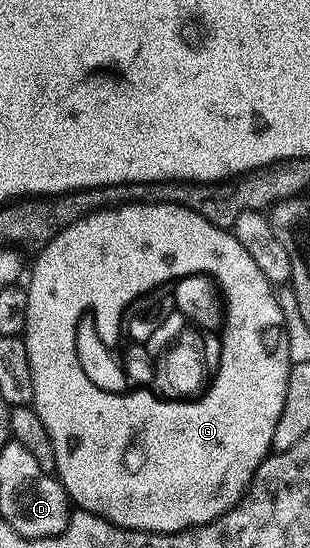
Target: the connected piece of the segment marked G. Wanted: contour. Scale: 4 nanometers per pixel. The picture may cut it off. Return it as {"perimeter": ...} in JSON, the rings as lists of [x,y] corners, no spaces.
{"perimeter":[[[121,204],[119,208],[105,208],[72,222],[72,226],[60,230],[60,234],[56,234],[52,238],[52,242],[44,245],[35,256],[38,257],[35,258],[34,269],[30,272],[30,284],[25,285],[28,294],[28,322],[24,333],[26,353],[32,374],[32,390],[34,391],[32,407],[34,413],[40,418],[40,422],[44,422],[44,430],[48,430],[48,438],[52,442],[52,450],[56,454],[56,475],[62,484],[62,489],[71,501],[83,512],[91,512],[116,526],[131,528],[137,532],[182,532],[185,528],[195,528],[201,524],[212,522],[223,516],[229,508],[236,507],[241,502],[246,489],[250,487],[256,470],[262,465],[263,460],[271,455],[270,443],[272,442],[272,434],[276,434],[276,422],[280,422],[280,410],[284,410],[284,394],[288,390],[288,374],[291,363],[284,314],[281,313],[277,295],[272,291],[272,285],[268,282],[268,278],[264,278],[260,266],[256,266],[256,262],[252,262],[248,250],[244,250],[244,246],[240,246],[233,231],[217,228],[215,224],[208,222],[208,218],[200,218],[200,214],[196,214],[196,210],[188,210],[179,204]]]}

